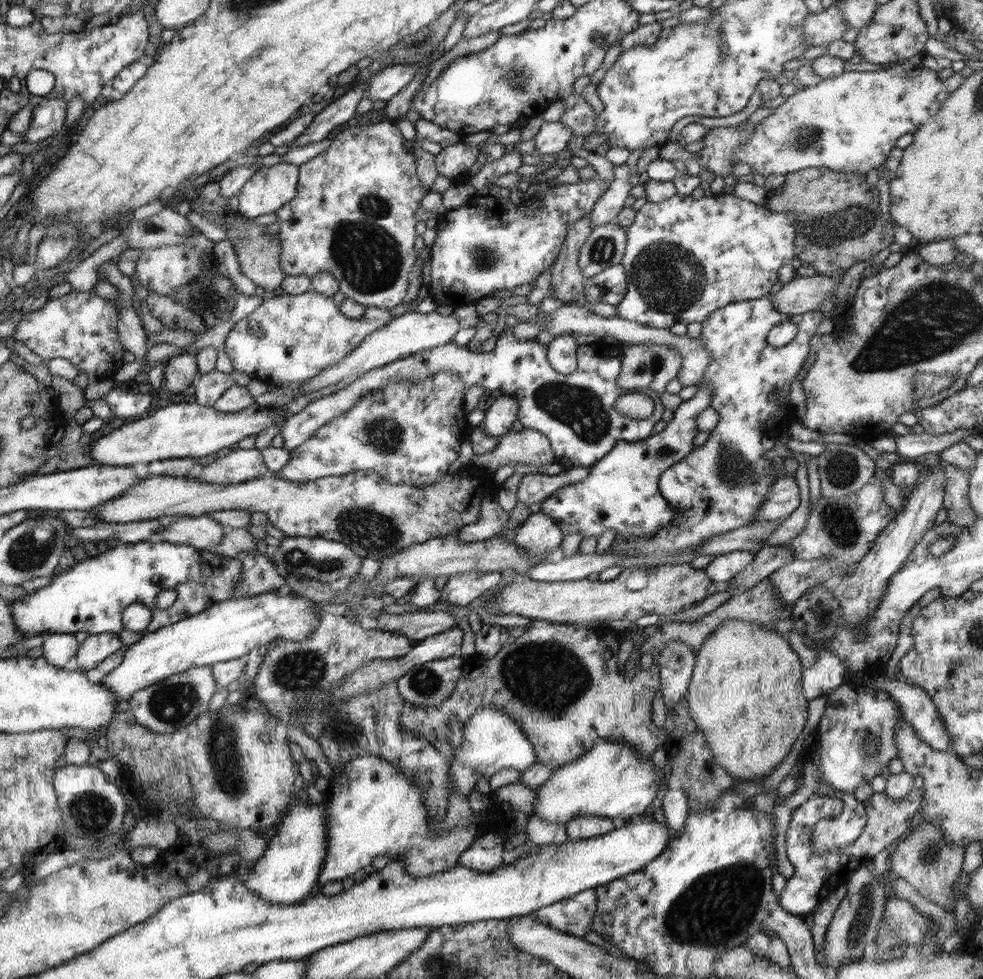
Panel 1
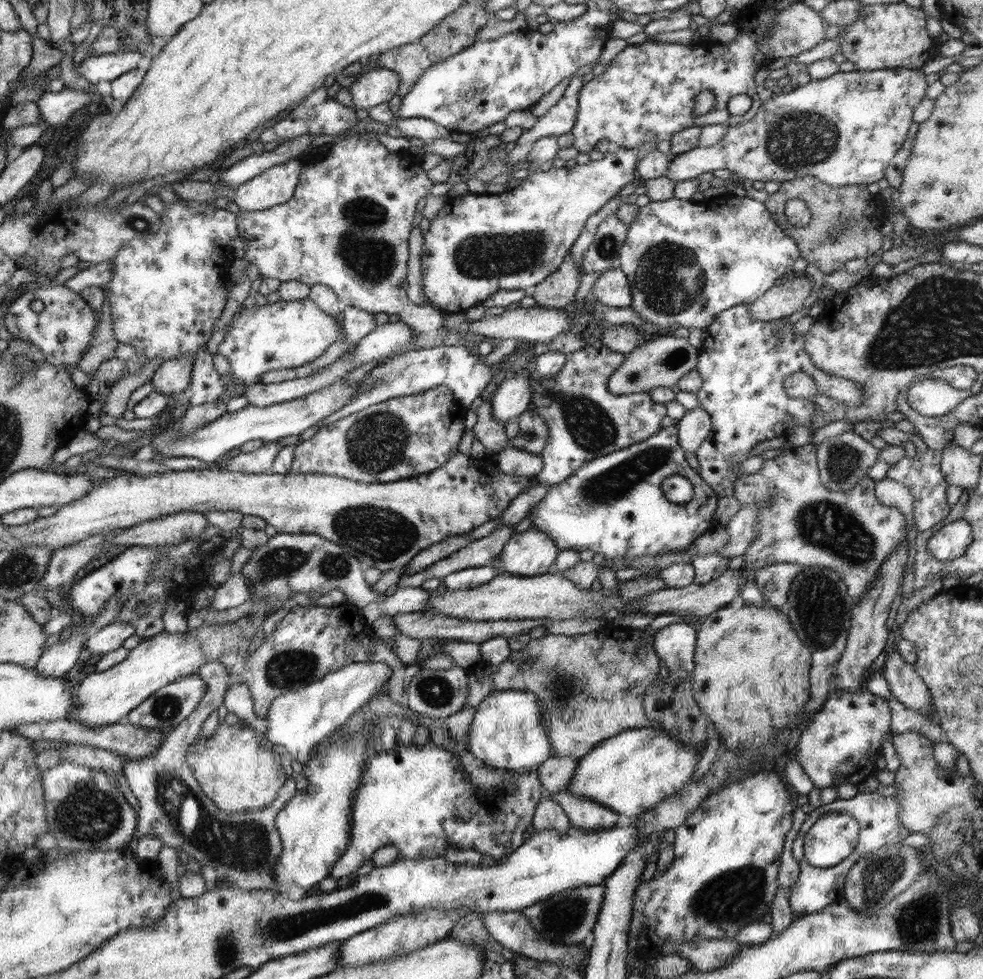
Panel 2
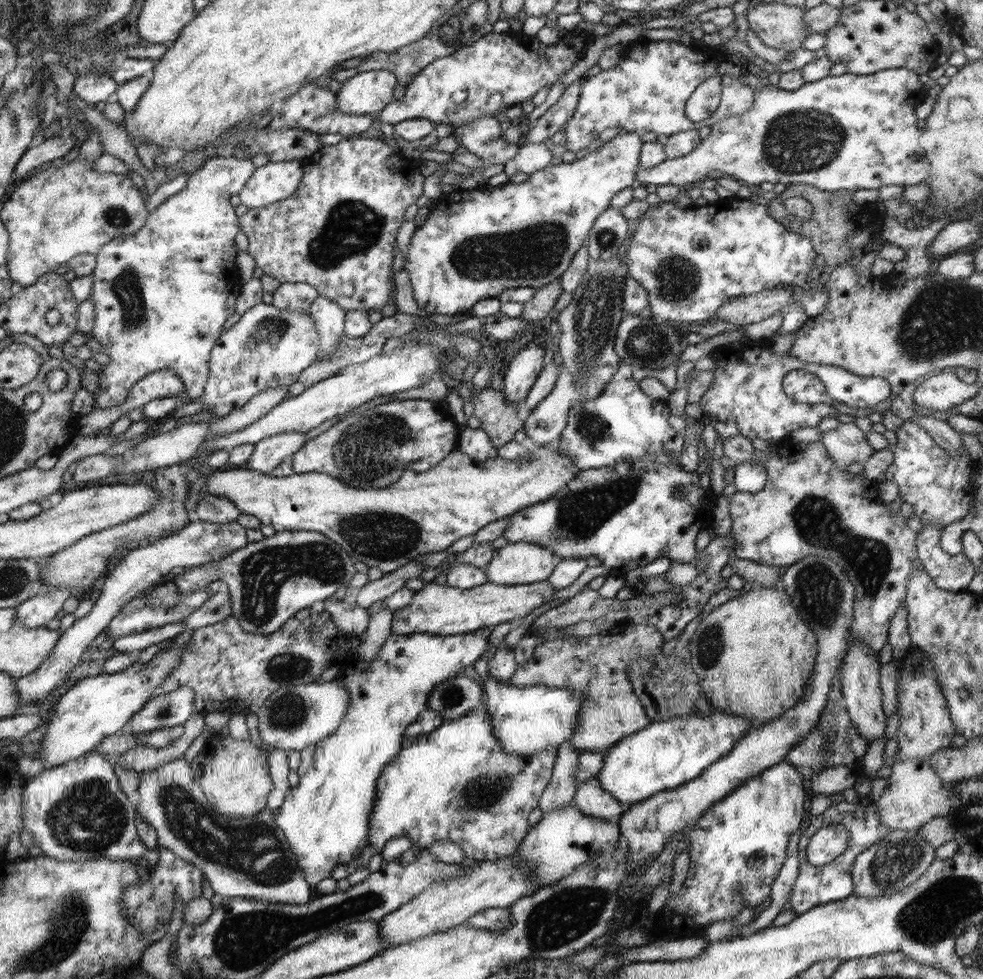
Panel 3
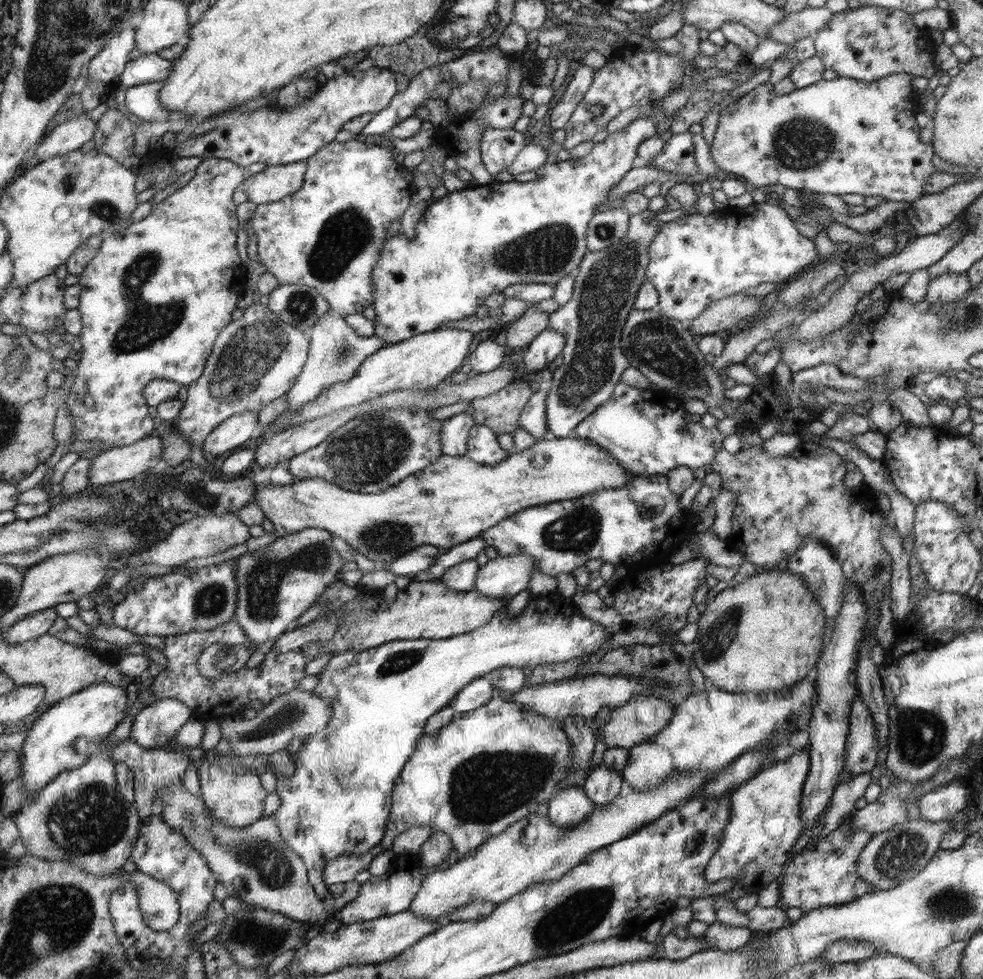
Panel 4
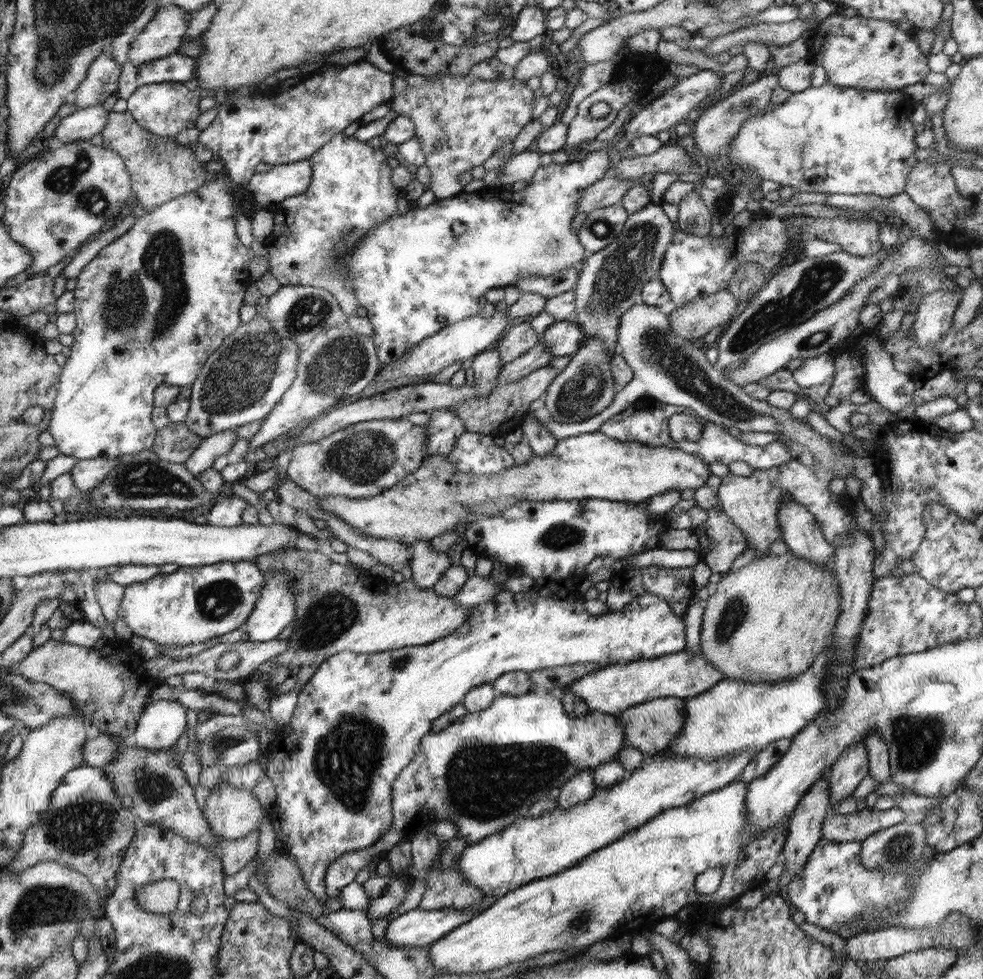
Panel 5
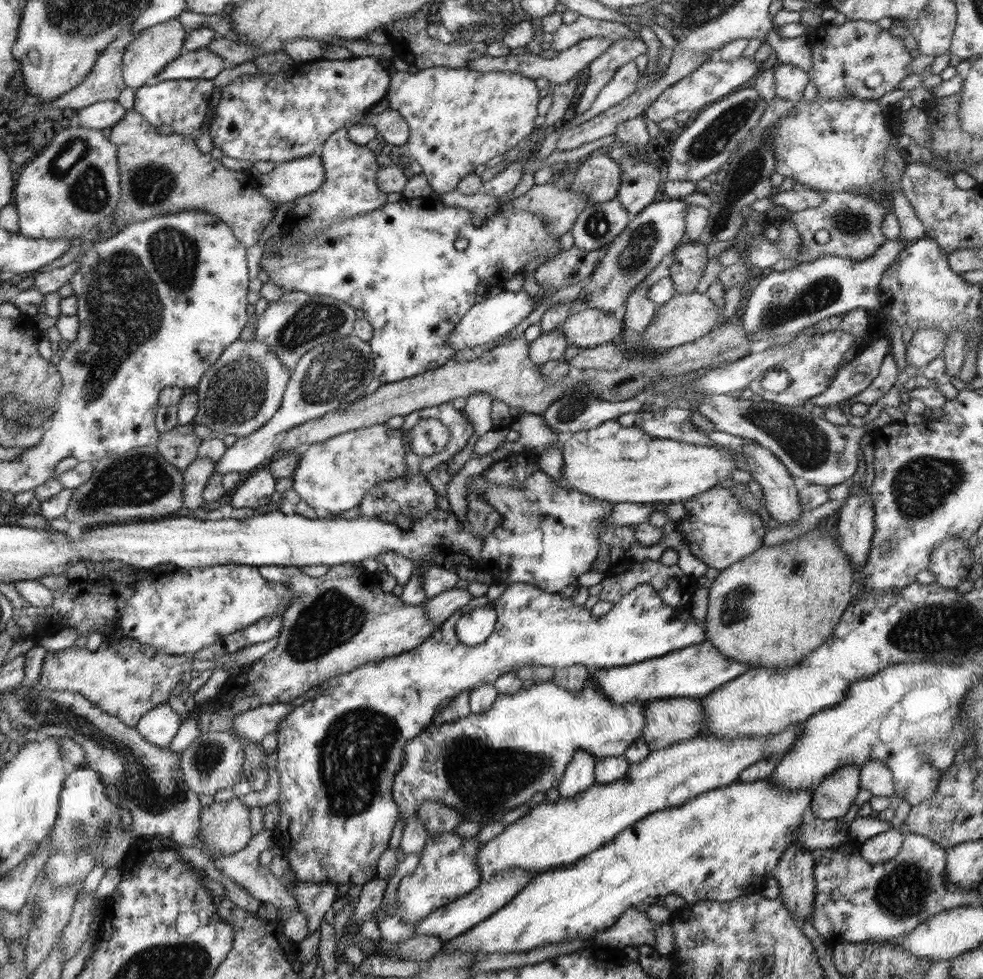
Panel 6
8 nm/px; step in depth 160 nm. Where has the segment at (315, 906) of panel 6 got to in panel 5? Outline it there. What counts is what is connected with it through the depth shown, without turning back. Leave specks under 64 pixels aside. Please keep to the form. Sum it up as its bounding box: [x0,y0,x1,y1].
[326,691,627,897]

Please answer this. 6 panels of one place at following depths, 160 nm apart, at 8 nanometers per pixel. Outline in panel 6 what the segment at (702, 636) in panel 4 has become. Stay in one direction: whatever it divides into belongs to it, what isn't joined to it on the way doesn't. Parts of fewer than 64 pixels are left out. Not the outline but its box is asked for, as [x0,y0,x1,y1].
[706,521,856,669]

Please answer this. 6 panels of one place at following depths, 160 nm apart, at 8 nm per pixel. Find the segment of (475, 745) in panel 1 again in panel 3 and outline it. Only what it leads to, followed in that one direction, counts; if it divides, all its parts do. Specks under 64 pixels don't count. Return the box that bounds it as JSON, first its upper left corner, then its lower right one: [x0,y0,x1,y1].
[471,621,583,756]

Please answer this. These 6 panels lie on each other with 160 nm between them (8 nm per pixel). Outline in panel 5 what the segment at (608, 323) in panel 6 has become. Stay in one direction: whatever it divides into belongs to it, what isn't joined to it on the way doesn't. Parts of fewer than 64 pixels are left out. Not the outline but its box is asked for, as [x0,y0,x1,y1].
[540,321,588,359]

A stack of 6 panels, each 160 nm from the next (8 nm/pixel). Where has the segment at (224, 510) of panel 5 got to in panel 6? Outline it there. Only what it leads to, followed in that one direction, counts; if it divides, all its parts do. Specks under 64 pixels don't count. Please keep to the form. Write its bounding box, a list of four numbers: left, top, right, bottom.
[231,467,278,508]

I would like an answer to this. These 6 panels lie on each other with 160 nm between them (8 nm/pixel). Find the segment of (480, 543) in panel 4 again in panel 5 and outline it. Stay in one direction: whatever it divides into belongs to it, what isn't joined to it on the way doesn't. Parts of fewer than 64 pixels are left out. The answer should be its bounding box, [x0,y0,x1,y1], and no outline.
[409,541,452,590]

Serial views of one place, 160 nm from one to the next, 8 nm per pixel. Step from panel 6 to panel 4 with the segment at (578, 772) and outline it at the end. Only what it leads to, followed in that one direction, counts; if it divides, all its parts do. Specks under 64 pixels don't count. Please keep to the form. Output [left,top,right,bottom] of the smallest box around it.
[548,786,597,828]

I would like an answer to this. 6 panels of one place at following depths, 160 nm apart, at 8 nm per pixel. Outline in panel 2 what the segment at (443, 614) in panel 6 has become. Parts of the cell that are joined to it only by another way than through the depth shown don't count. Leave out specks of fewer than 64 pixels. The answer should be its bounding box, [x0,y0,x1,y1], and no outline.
[499,528,558,576]

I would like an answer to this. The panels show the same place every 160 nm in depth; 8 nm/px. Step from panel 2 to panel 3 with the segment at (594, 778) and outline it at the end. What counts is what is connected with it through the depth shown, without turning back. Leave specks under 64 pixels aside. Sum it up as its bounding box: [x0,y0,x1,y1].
[595,706,751,806]

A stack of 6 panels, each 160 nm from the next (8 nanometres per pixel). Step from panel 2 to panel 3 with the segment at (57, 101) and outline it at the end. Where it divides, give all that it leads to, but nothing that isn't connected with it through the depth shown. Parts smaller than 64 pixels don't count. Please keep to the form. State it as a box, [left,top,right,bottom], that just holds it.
[72,72,118,106]

